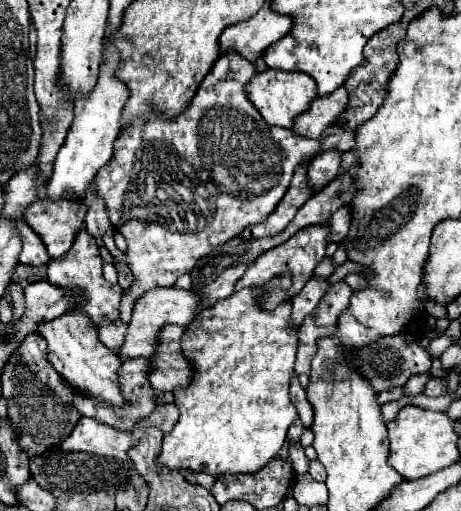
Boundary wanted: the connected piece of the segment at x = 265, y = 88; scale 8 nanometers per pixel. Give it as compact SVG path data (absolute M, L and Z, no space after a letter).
M266 70L262 74L256 74L250 84L246 86L246 94L250 102L258 108L258 112L264 116L264 120L272 126L284 126L292 128L294 118L304 114L314 98L318 98L316 82L310 74L302 72L282 72L282 70Z

